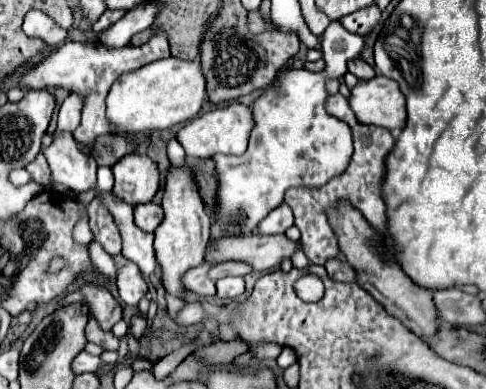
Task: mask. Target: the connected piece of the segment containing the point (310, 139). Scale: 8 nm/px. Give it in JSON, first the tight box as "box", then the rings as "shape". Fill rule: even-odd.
{"box":[214,21,364,235],"shape":[[[332,21],[324,35],[322,35],[322,53],[326,61],[326,69],[320,73],[310,73],[306,69],[286,69],[280,71],[278,81],[274,87],[266,89],[252,105],[254,111],[254,129],[250,133],[248,149],[240,157],[232,155],[214,155],[214,169],[216,169],[216,179],[218,179],[218,191],[216,191],[216,207],[214,207],[214,223],[218,225],[220,231],[226,231],[230,235],[248,235],[254,233],[258,223],[284,201],[286,189],[292,187],[320,187],[332,177],[340,175],[346,171],[346,165],[350,163],[352,157],[352,131],[350,127],[328,115],[324,109],[326,103],[326,81],[328,79],[338,79],[346,73],[346,63],[352,57],[358,57],[364,47],[364,39],[356,33],[346,31],[338,21]]]}

